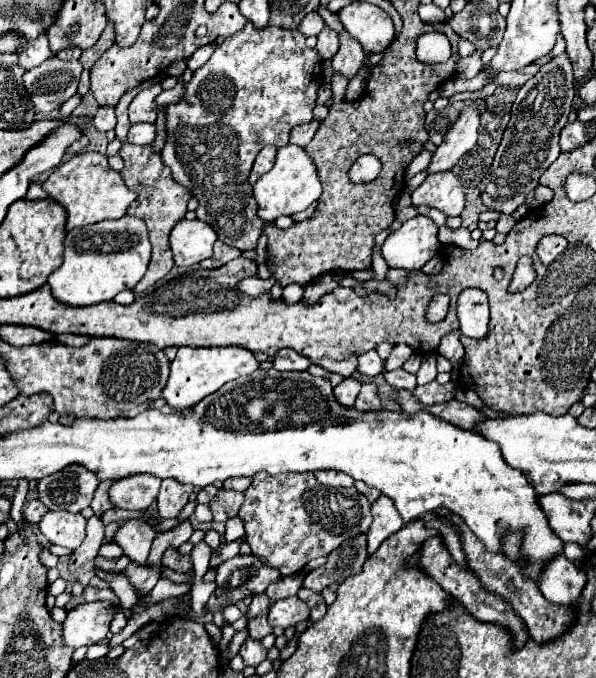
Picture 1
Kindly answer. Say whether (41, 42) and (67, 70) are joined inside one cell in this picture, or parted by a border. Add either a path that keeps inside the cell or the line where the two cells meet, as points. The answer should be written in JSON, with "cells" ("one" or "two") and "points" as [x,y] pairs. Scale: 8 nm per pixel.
{"cells":"two","points":[[25,71],[29,71],[30,69],[33,69],[34,67],[41,65],[44,61],[46,61],[46,59],[50,59],[50,57],[55,56]]}

